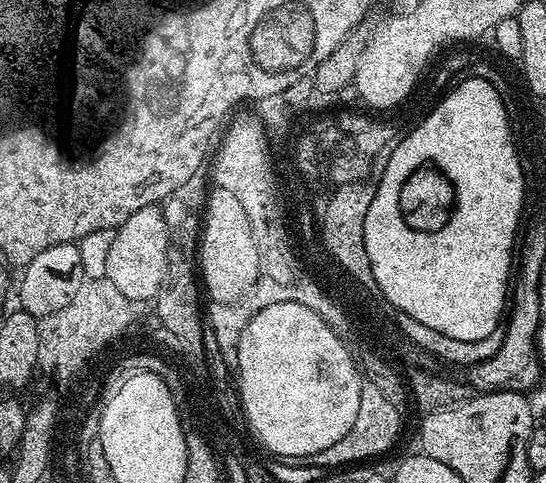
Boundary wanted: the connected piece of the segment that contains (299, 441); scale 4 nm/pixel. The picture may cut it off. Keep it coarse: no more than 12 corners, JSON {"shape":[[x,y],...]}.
{"shape":[[299,300],[238,346],[238,393],[272,454],[307,460],[354,428],[361,371]]}

